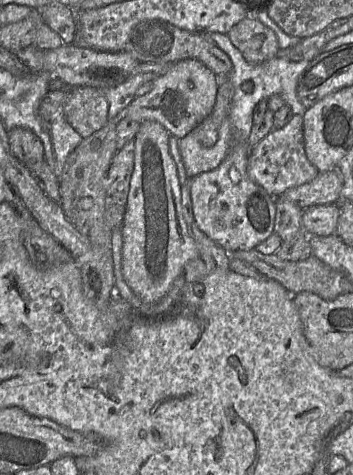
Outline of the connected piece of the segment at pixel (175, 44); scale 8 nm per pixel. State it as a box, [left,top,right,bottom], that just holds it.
[124,20,233,78]

